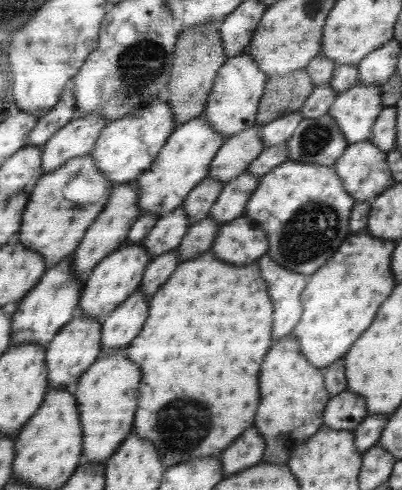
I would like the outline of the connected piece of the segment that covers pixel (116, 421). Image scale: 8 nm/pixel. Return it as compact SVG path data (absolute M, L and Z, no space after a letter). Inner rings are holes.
M126 349L116 353L100 353L78 383L73 387L74 399L78 403L80 425L82 425L82 453L88 463L102 466L110 458L118 445L126 439L134 425L134 411L138 403L140 369L132 365L124 355Z

